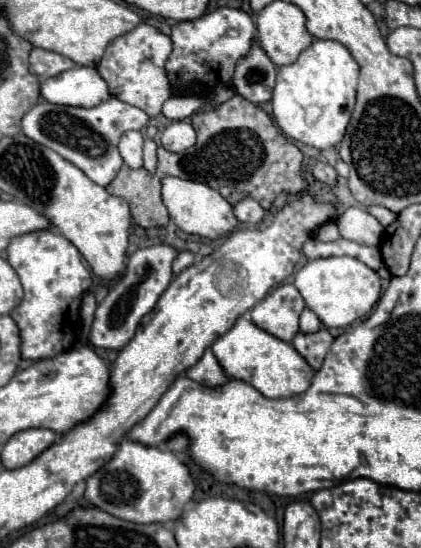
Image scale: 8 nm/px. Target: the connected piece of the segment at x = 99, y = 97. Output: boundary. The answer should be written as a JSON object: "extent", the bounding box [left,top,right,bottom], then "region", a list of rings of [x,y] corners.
{"extent":[41,66,111,106],"region":[[[73,66],[63,74],[41,82],[41,96],[59,106],[97,106],[111,94],[95,68]]]}

